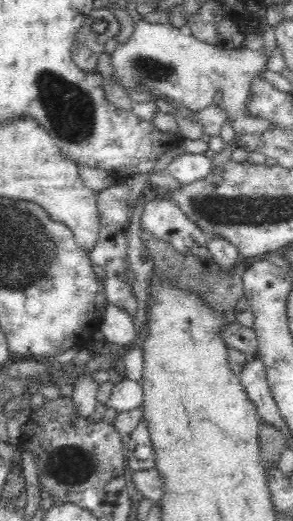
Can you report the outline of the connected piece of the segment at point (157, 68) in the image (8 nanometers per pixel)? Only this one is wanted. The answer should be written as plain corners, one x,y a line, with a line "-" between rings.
141,19
134,25
131,35
122,43
117,44
117,48
109,54
109,58
111,59
111,68
113,68
110,82
123,86
129,94
137,93
139,88
142,88
148,92
156,92
160,96
173,98
176,102
183,104
185,108
197,112
211,105
215,92
221,90
222,104
228,112
228,120
230,120
236,136
261,134
271,127
276,127
276,124
270,119
253,116
245,111
244,105
250,94
251,82
259,72
266,70
263,67
265,66
265,57
255,50
249,50
243,46
231,48
231,50
222,46
217,47
201,42
187,34
186,31
169,23
151,24

